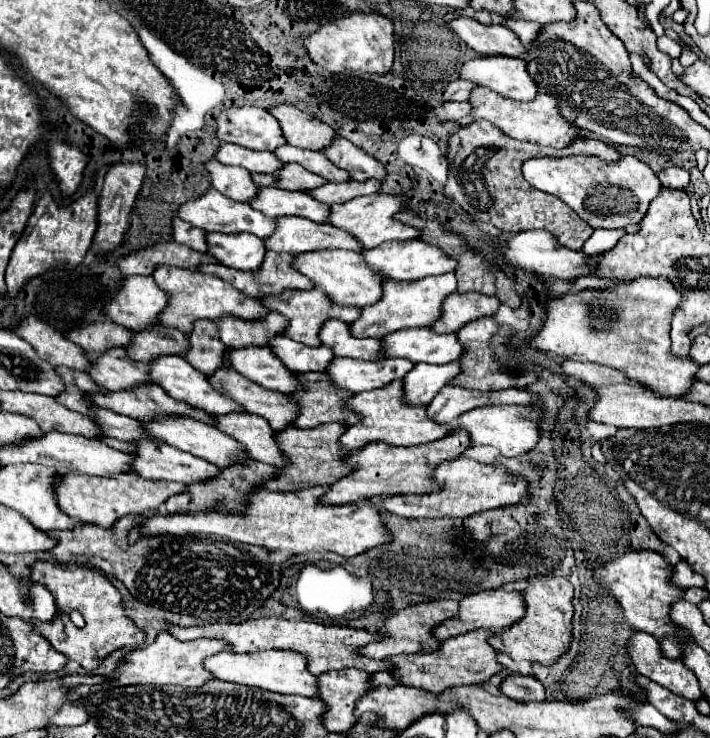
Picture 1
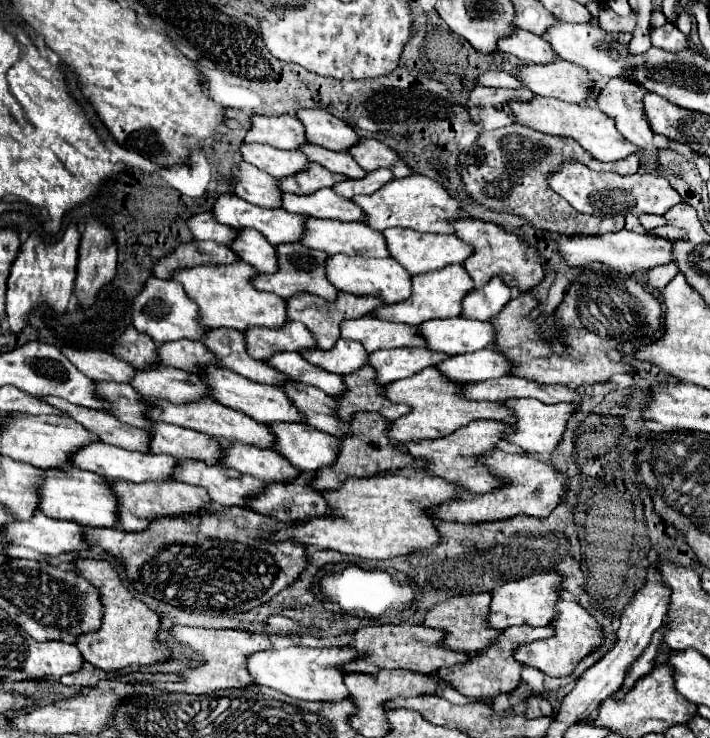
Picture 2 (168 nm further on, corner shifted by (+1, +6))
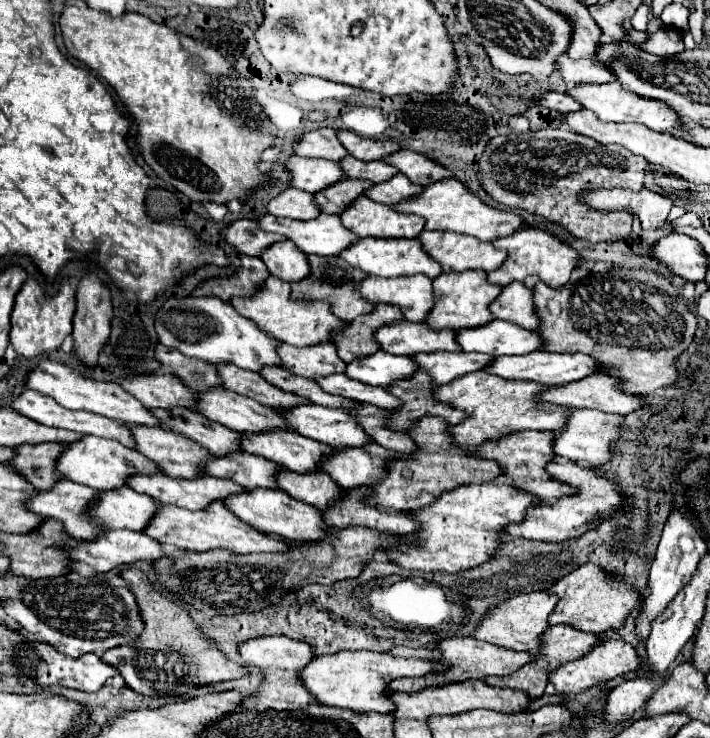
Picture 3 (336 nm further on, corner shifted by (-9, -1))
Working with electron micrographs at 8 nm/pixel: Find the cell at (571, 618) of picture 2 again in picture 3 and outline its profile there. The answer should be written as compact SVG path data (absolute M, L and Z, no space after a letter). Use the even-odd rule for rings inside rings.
M602 634L602 644L594 646L594 650L590 650L590 654L586 658L580 658L578 662L568 662L566 666L560 666L550 678L552 678L552 684L556 686L556 694L560 694L560 696L578 694L592 686L598 686L600 682L608 682L608 680L614 680L616 676L626 676L630 672L636 672L640 668L640 664L642 664L640 656L636 654L636 650L630 644Z

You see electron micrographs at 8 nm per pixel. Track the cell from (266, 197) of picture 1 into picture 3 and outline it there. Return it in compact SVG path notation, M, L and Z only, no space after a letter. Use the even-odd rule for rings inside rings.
M366 196L352 202L340 220L360 238L416 238L426 224L422 216L398 212Z

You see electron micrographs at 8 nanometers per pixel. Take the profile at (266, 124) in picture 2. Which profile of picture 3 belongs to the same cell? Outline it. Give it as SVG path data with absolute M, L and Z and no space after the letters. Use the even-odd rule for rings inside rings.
M320 128L306 132L300 142L296 142L296 154L306 158L324 158L332 162L340 162L348 156L346 148L338 140L336 130L332 128Z

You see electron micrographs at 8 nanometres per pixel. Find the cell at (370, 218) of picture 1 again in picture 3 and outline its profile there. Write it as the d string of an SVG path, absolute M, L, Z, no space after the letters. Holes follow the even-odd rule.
M456 178L438 180L438 182L430 184L430 186L426 186L420 196L410 198L406 202L400 202L394 208L426 218L426 230L452 230L452 232L476 236L476 238L480 238L484 242L492 242L496 238L510 236L516 230L524 228L522 216L488 206L474 192L470 192L470 188L464 182L460 182Z

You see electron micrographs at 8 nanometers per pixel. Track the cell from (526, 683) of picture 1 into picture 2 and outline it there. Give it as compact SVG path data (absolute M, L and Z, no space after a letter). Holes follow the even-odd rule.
M530 695L526 699L526 711L524 711L524 717L532 719L536 715L552 715L552 705L548 703L546 697L542 695Z

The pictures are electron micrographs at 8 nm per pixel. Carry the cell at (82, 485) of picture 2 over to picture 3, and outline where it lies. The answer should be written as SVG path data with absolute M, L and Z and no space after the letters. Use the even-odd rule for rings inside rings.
M132 488L100 492L100 498L90 506L90 520L108 530L142 532L156 516L158 502Z

